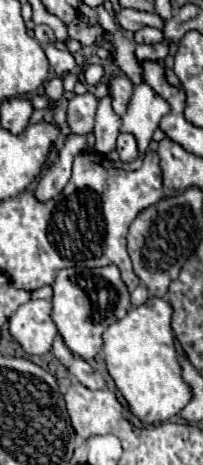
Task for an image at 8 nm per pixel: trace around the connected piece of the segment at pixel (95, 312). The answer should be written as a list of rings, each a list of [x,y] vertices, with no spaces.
[[[117,266],[105,268],[63,268],[57,272],[53,282],[53,298],[51,298],[51,318],[57,326],[59,336],[67,344],[71,352],[89,360],[101,352],[101,334],[115,320],[123,318],[129,310],[129,292],[119,276]]]

